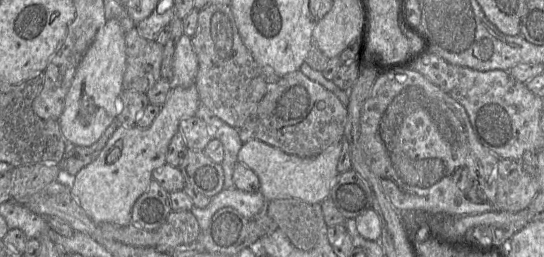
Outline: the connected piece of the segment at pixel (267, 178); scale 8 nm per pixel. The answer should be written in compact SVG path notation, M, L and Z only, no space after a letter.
M252 139L243 143L237 155L240 162L253 170L259 178L259 191L266 201L283 198L298 198L310 204L321 203L329 197L334 180L339 174L337 164L342 150L342 141L335 142L312 157L287 154L275 146Z

